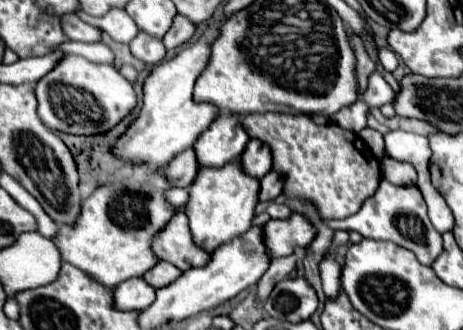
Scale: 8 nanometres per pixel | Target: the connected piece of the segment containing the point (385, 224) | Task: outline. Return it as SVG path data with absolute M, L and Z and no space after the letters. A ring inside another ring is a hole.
M382 181L378 191L368 201L364 201L362 209L356 215L342 220L325 220L325 224L335 231L358 231L362 237L368 239L392 241L404 249L414 251L422 265L432 265L436 257L444 251L442 235L434 229L434 225L428 219L426 201L418 187L396 187L388 181Z

